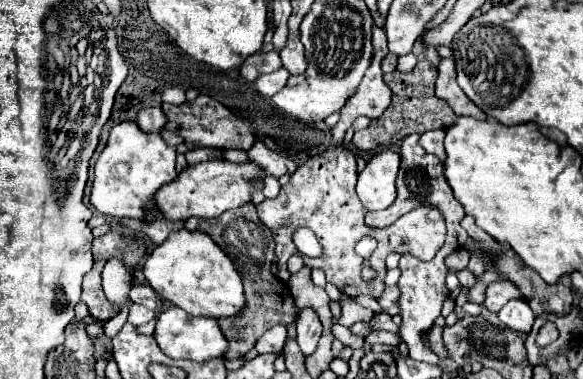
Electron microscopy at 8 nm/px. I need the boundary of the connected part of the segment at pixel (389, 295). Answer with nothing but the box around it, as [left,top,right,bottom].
[379,286,399,308]

